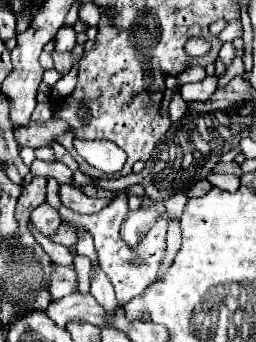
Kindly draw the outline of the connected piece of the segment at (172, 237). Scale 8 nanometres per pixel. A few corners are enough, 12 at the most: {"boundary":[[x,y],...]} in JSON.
{"boundary":[[179,223],[169,225],[167,253],[159,269],[157,279],[171,267],[181,247]]}

